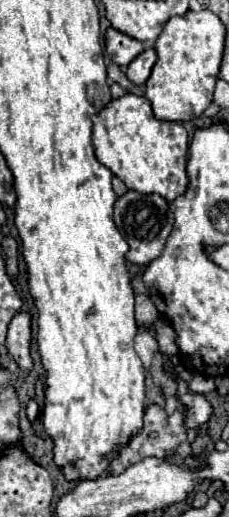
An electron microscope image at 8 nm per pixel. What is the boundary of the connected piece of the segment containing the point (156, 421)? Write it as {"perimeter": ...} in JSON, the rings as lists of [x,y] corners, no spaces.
{"perimeter":[[[148,406],[144,414],[144,428],[130,440],[126,448],[122,448],[120,456],[110,464],[110,474],[120,474],[128,466],[140,462],[146,456],[166,458],[176,452],[178,444],[186,440],[184,416],[182,412],[174,412],[166,416],[160,406]]]}

